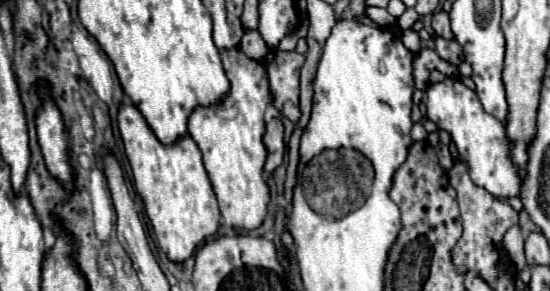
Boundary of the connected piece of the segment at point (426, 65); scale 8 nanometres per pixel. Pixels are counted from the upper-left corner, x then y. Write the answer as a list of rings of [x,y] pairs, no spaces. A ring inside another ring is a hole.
[[[422,49],[414,57],[414,81],[416,81],[416,89],[420,89],[420,91],[428,89],[428,73],[432,69],[438,69],[438,71],[442,71],[448,77],[456,77],[458,75],[458,69],[454,65],[446,63],[444,59],[440,59],[436,51]]]

